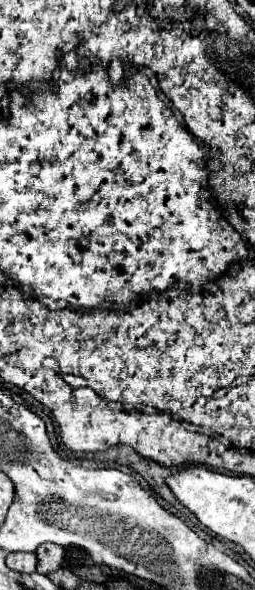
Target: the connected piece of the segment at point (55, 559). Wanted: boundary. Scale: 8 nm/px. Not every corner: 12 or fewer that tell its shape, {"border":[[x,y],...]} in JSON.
{"border":[[38,546],[38,572],[50,574],[62,566],[64,548]]}

